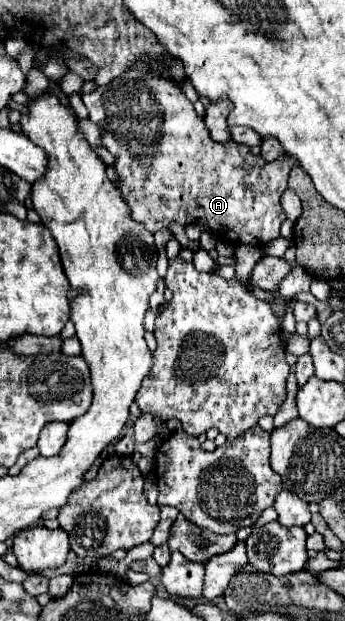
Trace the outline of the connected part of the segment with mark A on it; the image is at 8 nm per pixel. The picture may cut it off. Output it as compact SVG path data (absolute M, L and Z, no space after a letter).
M129 70L109 84L83 94L83 102L89 110L89 120L101 128L101 144L115 156L115 186L129 204L133 220L143 224L149 232L169 230L173 222L189 226L201 220L215 238L231 244L263 246L279 238L279 226L287 220L279 198L287 190L287 176L295 164L293 156L267 162L233 140L211 140L203 118L197 116L181 88L175 82L151 76L143 70Z

